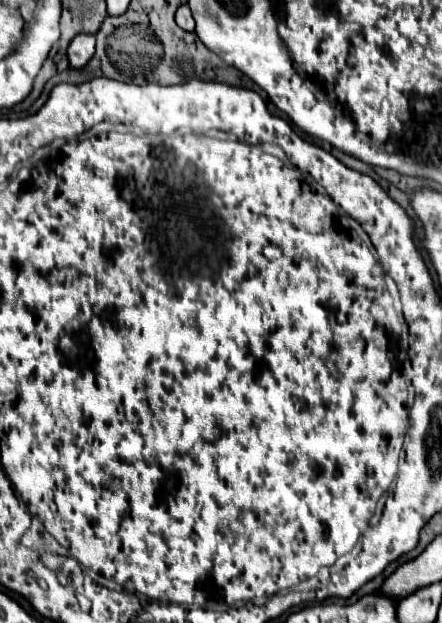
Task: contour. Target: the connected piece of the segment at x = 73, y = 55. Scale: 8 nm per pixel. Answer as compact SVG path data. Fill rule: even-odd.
M77 35L69 45L71 67L83 67L95 53L95 35Z

